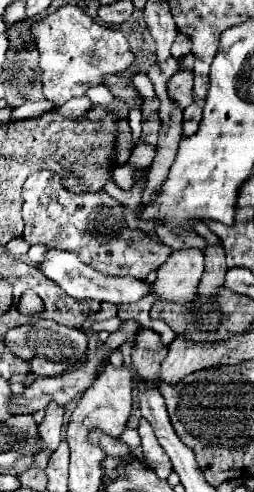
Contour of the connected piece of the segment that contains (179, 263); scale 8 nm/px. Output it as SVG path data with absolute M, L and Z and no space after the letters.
M197 248L173 252L157 270L151 294L163 302L189 304L197 298L197 286L203 274L203 254Z

